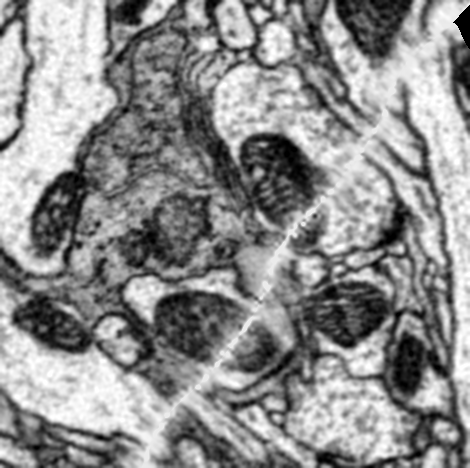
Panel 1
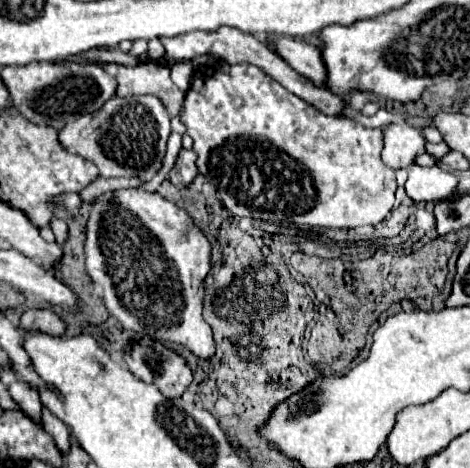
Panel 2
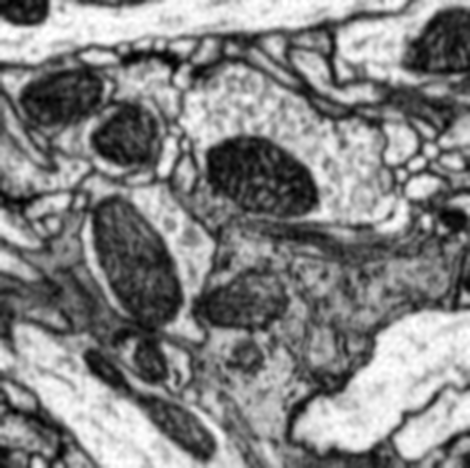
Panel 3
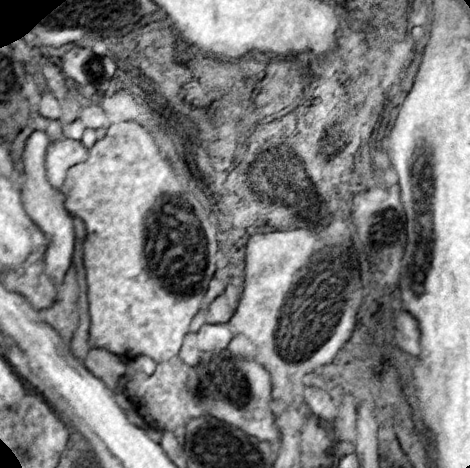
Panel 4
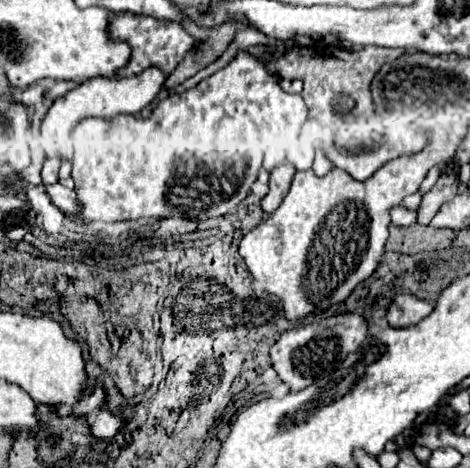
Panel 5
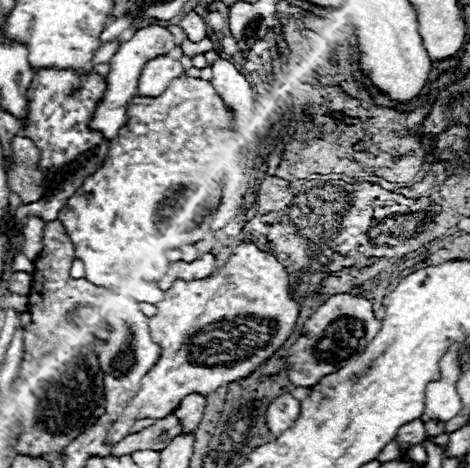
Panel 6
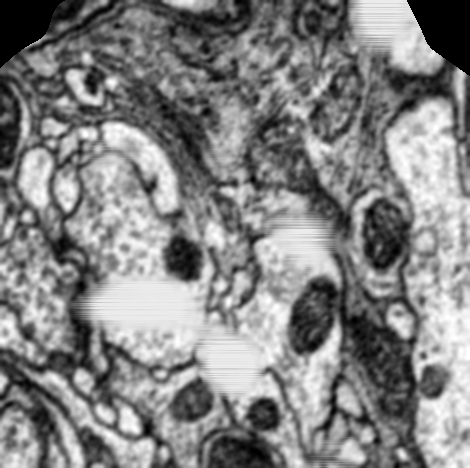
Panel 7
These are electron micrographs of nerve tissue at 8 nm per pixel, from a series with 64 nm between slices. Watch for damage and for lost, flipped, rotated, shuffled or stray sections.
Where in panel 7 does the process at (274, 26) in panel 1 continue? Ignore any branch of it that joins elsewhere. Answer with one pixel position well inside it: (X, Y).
(66, 193)

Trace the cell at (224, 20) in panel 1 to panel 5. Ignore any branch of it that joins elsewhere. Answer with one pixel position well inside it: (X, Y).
(65, 200)

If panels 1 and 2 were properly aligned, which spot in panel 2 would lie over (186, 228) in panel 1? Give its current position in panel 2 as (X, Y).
(250, 283)

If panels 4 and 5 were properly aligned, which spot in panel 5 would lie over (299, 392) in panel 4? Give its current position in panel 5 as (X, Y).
(393, 193)

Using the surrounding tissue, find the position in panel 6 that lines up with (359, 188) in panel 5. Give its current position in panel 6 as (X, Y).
(171, 351)

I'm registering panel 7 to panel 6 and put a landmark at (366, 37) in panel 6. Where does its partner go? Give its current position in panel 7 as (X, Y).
(174, 12)

